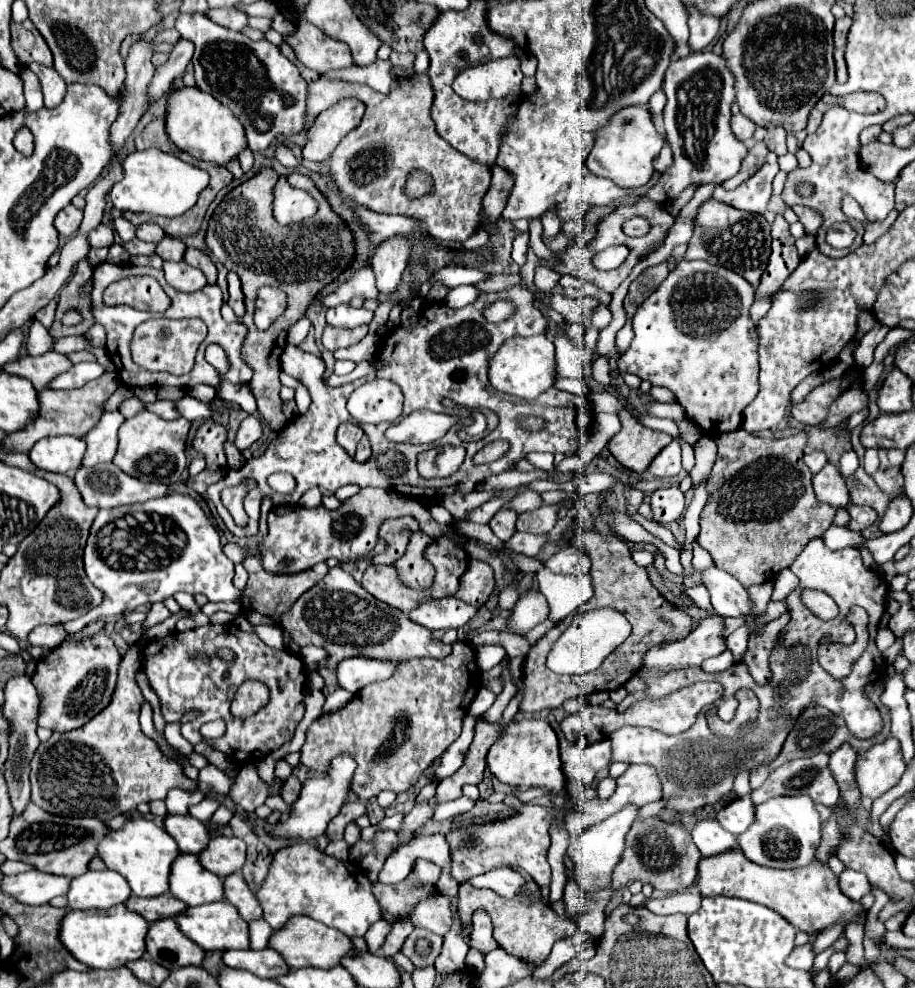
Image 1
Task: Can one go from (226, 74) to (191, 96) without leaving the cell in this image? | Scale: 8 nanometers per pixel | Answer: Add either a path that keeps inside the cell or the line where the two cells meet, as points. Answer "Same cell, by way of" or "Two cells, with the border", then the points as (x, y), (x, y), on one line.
Two cells, with the border (196, 86), (232, 110), (232, 113), (244, 126), (248, 148)

